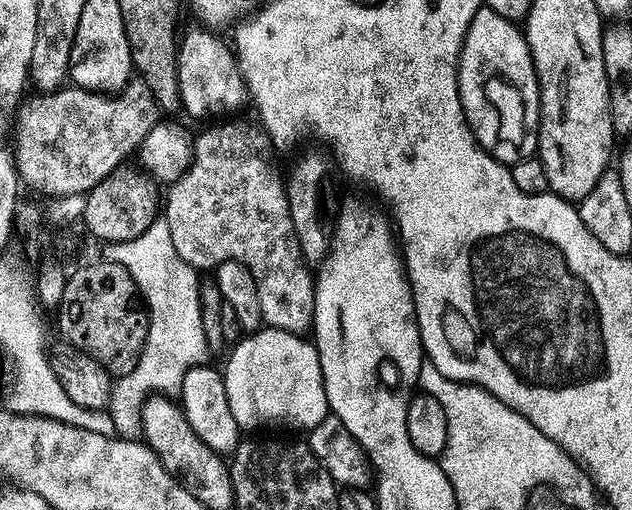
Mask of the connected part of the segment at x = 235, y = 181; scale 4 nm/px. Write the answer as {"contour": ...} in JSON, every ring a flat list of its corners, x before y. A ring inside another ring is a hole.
{"contour":[[214,123,211,129,203,131,199,137,193,138,194,142,194,160,190,163,190,168,184,171,184,175,180,180,175,181,169,186,170,193,164,197,164,207,166,203,166,213,164,219,168,223,168,232,172,234,172,247,176,247,176,255,180,255,180,259,184,259,184,263,188,263,194,269,199,271,213,271,218,268,220,263,225,261,235,261,236,263,244,263,244,267,252,273,252,279,256,281,256,295,260,299,260,315,263,322,271,329,283,329,289,333,305,334,314,324,314,282,309,266,306,265,302,258,302,252,298,246,298,240,294,234,292,227,292,219,290,218,290,204,286,201,286,190,283,182,278,182,274,178,274,173,270,170,270,161,262,154,262,141,264,137,257,128,253,129,250,125,222,125,226,123]]}

